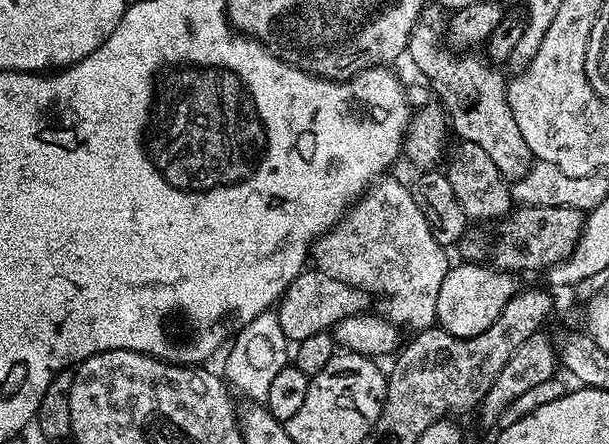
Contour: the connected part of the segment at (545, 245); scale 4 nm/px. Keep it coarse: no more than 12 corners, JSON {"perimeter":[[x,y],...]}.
{"perimeter":[[525,205],[458,242],[465,262],[540,269],[574,251],[585,214]]}

